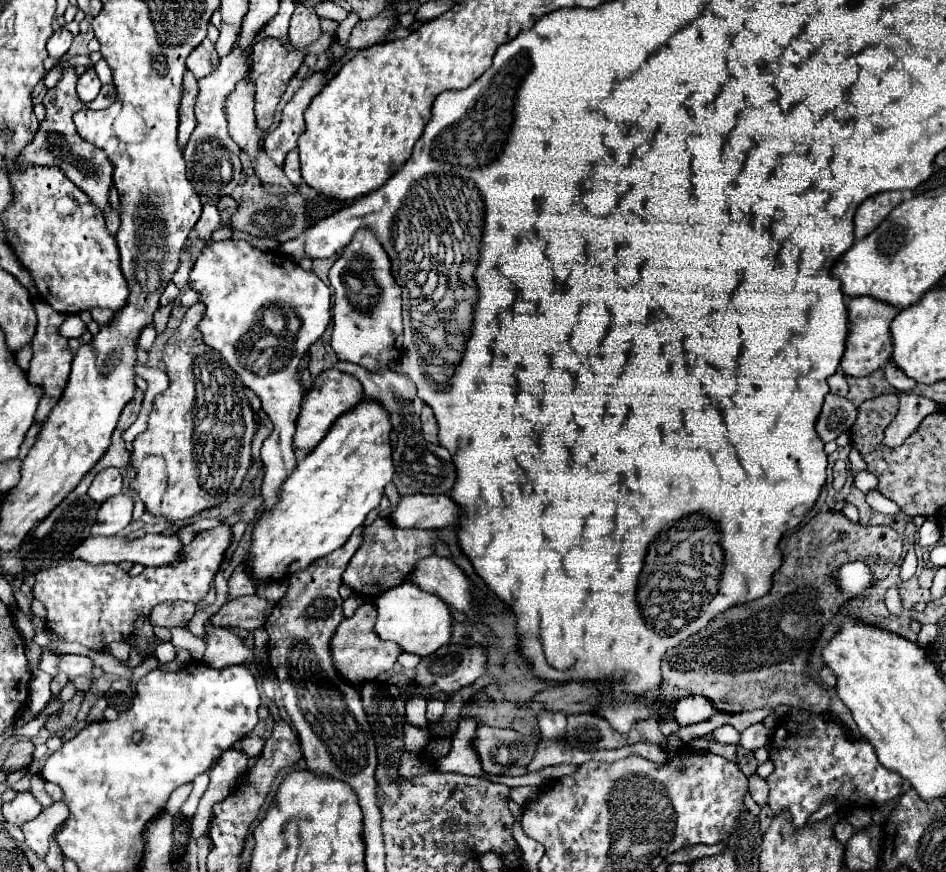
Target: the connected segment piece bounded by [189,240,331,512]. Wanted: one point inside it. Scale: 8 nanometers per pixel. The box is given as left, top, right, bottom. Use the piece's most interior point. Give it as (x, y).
(263, 312)

